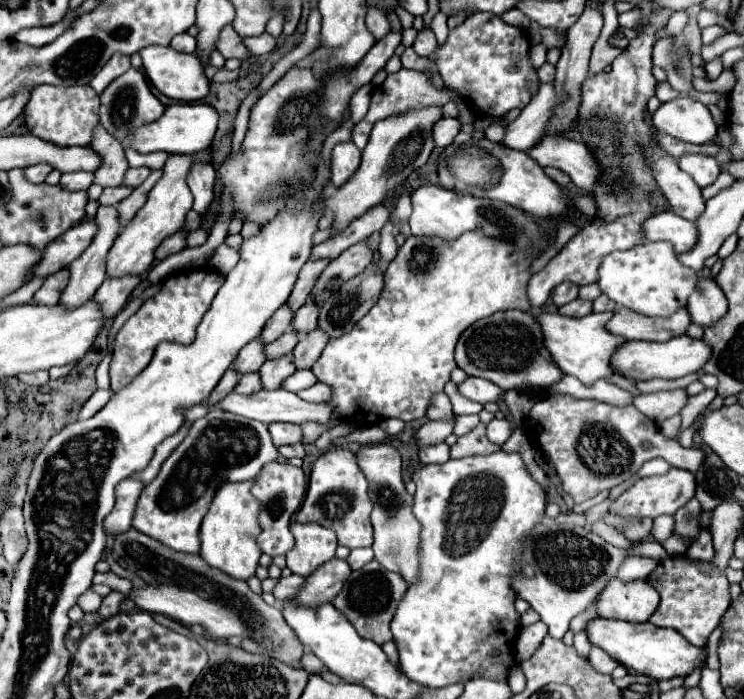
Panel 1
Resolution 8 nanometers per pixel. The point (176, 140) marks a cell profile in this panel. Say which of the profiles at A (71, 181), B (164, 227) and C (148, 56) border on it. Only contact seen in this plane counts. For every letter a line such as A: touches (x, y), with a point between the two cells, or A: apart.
A: apart
B: touches (190, 153)
C: touches (189, 101)

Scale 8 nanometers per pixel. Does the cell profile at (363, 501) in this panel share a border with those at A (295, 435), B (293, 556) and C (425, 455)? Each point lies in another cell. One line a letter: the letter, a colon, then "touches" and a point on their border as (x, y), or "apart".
A: apart
B: touches (321, 526)
C: apart

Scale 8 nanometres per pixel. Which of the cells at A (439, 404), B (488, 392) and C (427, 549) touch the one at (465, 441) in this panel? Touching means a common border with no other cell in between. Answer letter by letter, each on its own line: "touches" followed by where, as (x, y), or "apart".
A: apart
B: apart
C: touches (475, 454)

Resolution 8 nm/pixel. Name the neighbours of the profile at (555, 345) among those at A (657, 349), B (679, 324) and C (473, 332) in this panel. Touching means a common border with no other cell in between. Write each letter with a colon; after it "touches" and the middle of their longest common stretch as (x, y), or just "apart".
A: touches (612, 356)
B: touches (611, 331)
C: touches (547, 347)

